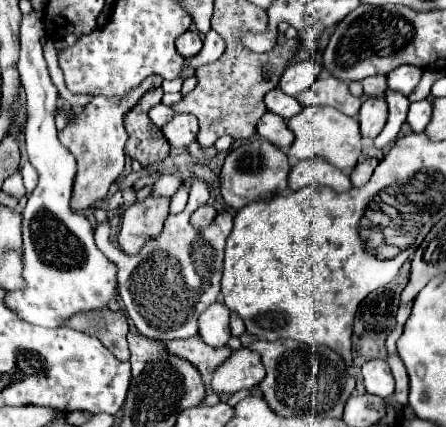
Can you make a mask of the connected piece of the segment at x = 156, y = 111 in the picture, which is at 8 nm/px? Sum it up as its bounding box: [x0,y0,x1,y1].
[149,103,175,127]

